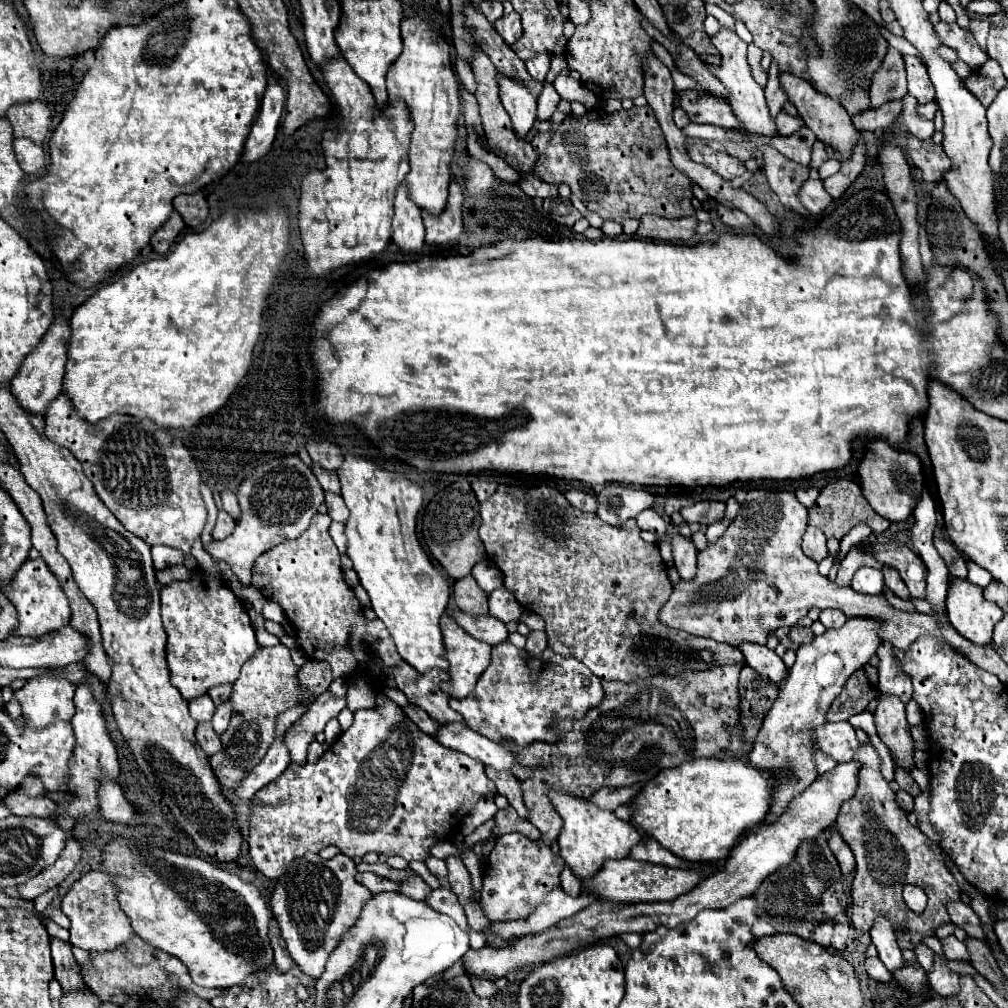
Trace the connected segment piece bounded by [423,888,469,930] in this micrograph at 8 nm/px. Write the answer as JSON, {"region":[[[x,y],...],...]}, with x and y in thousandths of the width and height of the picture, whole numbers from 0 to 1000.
{"region":[[[445,881],[428,883],[420,895],[422,895],[424,899],[428,899],[430,903],[436,903],[436,905],[447,909],[457,921],[465,923],[463,911],[461,911],[461,905],[459,905],[459,899],[455,897],[455,893],[451,891],[451,887],[449,887]]]}

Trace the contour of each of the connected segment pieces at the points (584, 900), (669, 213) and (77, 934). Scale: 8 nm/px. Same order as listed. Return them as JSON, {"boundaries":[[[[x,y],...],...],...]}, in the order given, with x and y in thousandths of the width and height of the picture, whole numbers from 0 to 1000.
{"boundaries":[[[[551,879],[549,883],[543,885],[543,893],[531,901],[529,907],[525,907],[519,913],[509,913],[509,915],[491,915],[489,923],[497,927],[501,933],[505,933],[509,927],[511,929],[523,929],[523,927],[535,927],[545,923],[547,917],[564,911],[584,899],[590,893],[584,887],[576,887],[572,891],[564,889],[557,879]]],[[[630,105],[626,109],[614,109],[608,113],[586,109],[586,124],[583,128],[564,123],[564,119],[559,121],[545,139],[543,149],[533,157],[529,171],[539,181],[551,185],[563,183],[568,194],[572,194],[586,210],[594,212],[598,218],[618,220],[620,216],[636,216],[638,212],[654,212],[660,216],[678,216],[689,212],[686,202],[689,181],[668,165],[658,131],[644,105]]],[[[104,863],[86,865],[82,871],[78,871],[68,885],[61,891],[61,903],[70,913],[70,937],[74,940],[82,940],[90,946],[102,946],[108,942],[114,942],[118,938],[124,938],[132,933],[134,925],[130,923],[128,911],[122,907],[118,893],[116,893],[116,879]]]]}

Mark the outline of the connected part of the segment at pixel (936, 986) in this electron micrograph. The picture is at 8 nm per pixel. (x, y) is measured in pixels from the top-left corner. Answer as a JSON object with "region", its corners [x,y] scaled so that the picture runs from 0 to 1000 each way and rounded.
{"region":[[[932,946],[926,948],[926,962],[920,966],[920,970],[922,970],[924,980],[932,988],[943,988],[943,986],[951,984],[951,968],[947,964],[943,964],[939,954]]]}

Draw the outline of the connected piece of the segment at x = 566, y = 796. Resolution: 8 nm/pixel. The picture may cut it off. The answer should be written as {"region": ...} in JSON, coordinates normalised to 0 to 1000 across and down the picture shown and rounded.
{"region":[[[547,784],[545,792],[559,812],[559,821],[555,827],[557,851],[574,871],[586,871],[602,851],[622,851],[626,839],[636,835],[636,829],[626,815],[614,813],[606,804],[594,804],[594,800],[582,792],[574,792],[559,784]]]}

